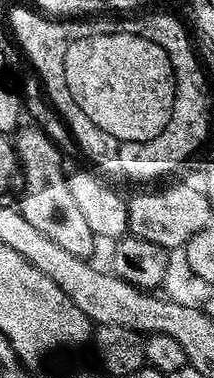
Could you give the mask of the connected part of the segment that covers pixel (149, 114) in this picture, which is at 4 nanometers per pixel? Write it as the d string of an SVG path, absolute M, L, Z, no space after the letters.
M109 30L107 33L97 33L94 35L82 35L78 39L71 40L66 49L66 57L64 58L64 68L66 69L66 85L70 85L70 93L73 94L74 101L78 103L79 109L86 113L86 117L90 117L94 125L99 129L104 129L111 136L116 137L120 143L145 143L154 138L158 133L162 133L162 129L170 121L172 116L172 102L176 96L176 80L172 77L172 66L170 65L170 57L161 49L159 45L149 36L133 35L131 30L124 31Z

